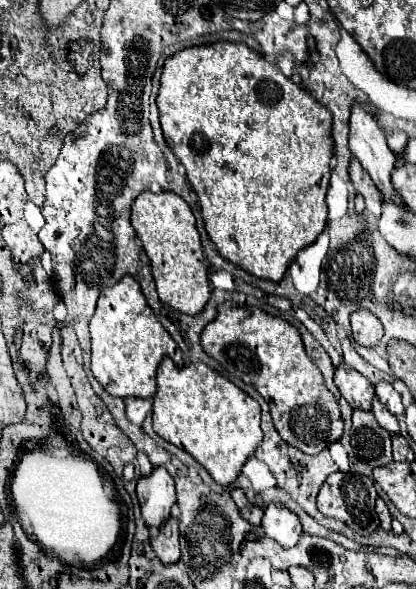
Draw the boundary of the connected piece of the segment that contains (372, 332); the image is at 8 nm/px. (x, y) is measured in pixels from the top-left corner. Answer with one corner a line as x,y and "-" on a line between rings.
358,309
352,313
352,337
356,343
364,347
374,347
384,335
384,329
376,315
368,313
366,309

